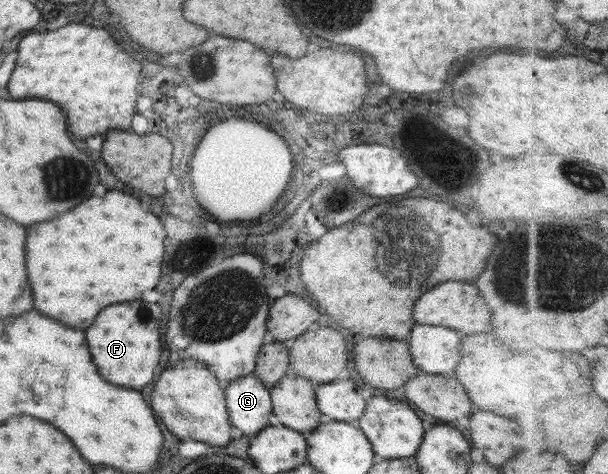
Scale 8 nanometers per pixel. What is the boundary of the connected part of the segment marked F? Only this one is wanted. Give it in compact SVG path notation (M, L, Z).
M140 300L110 304L102 308L102 312L98 312L98 316L86 328L84 336L86 336L90 356L96 364L98 374L106 382L130 390L138 390L152 380L160 356L160 332L158 332L158 324L148 314L152 312L144 310Z

